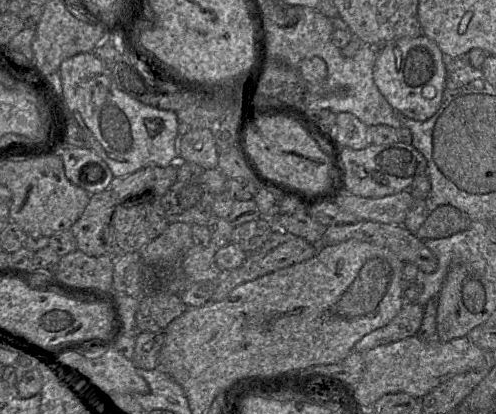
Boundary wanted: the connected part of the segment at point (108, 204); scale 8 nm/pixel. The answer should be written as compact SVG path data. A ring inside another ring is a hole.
M111 189L95 193L80 218L72 226L77 249L90 256L109 254L109 244L104 242L104 231L111 222L116 208L116 194Z

